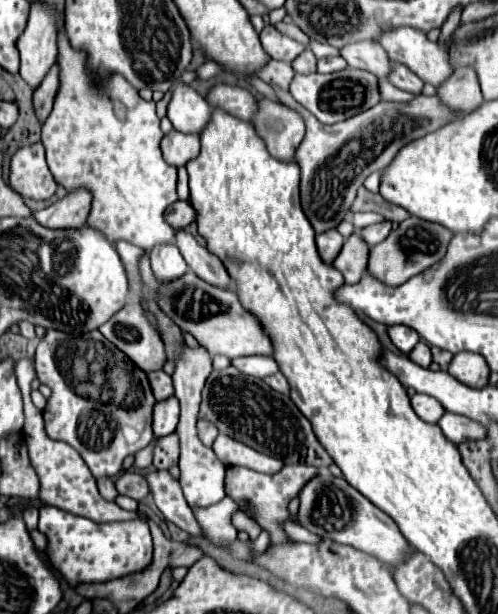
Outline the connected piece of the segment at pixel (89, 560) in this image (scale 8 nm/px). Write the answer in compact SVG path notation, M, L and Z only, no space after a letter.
M44 505L40 509L38 529L48 537L48 561L70 587L80 583L106 583L110 579L140 573L152 563L152 537L146 521L142 519L94 523L90 519L64 513L52 505Z

